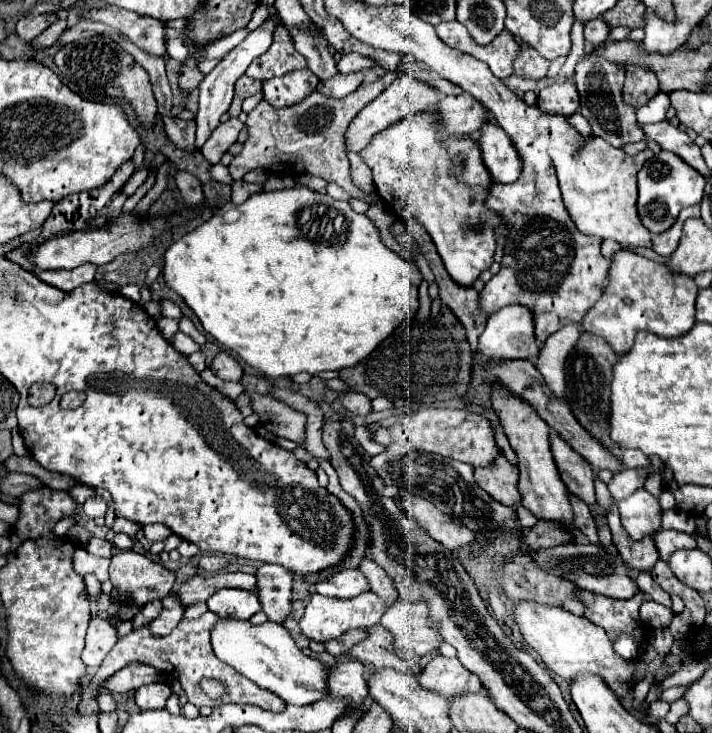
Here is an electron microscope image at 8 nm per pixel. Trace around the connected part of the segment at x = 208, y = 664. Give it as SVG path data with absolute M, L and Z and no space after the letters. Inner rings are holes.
M207 611L207 613L203 613L197 619L183 619L169 635L163 635L163 637L161 635L153 635L149 631L149 625L133 629L131 633L121 637L117 641L117 645L111 649L111 653L105 657L105 661L101 663L101 667L95 673L95 681L99 685L103 685L109 677L113 677L123 667L129 667L133 663L141 663L141 665L151 665L157 671L177 679L183 685L183 689L187 693L187 699L191 703L195 703L197 707L201 707L201 705L215 707L215 705L225 705L225 703L249 703L249 705L257 705L261 709L275 711L275 713L283 711L285 709L285 701L279 701L279 697L275 697L275 693L271 693L267 689L259 689L259 685L255 685L253 681L249 681L247 677L243 677L241 673L237 673L235 669L231 669L229 665L221 663L215 657L213 647L211 647L211 627L215 623L217 623L217 615ZM203 677L213 677L213 679L219 679L219 681L227 683L229 693L225 697L217 699L217 701L209 699L199 687L199 681Z

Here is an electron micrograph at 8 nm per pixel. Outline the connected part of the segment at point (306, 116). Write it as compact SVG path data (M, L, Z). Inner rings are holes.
M365 81L357 91L349 93L343 99L329 99L317 91L313 91L305 101L275 109L267 101L261 101L247 117L249 139L243 145L243 151L231 161L229 171L233 179L241 179L247 171L253 169L267 169L271 173L285 173L285 175L298 175L311 173L319 175L329 183L341 185L351 197L361 199L369 205L379 201L375 191L365 193L357 189L351 181L351 165L347 159L345 147L345 131L353 117L381 91L385 89L383 81Z

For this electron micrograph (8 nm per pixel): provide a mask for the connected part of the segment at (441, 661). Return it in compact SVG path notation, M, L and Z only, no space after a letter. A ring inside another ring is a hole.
M435 655L419 677L421 687L439 691L445 697L465 693L465 691L479 691L481 681L475 673L471 673L457 657L443 657Z

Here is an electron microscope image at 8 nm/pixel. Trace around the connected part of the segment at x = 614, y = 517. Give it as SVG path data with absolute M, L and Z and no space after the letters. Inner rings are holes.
M615 505L607 513L607 521L609 521L611 535L613 535L613 545L617 547L619 555L625 559L625 563L635 571L641 571L641 569L651 571L655 561L659 559L653 537L643 537L639 541L631 541L631 537L627 537L627 531L623 529L623 525L619 521L619 513L617 513Z

